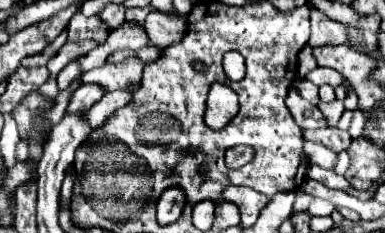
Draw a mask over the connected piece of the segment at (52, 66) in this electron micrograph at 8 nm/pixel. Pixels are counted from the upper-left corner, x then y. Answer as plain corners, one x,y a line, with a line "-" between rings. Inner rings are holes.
77,41
77,43
65,43
65,45
59,49
59,53
47,63
49,71
53,71
53,79
57,77
57,73
59,73
67,63
71,63
71,61
87,55
91,49
95,49
95,47
99,45
97,41
-
77,43
83,43
83,45
77,47

